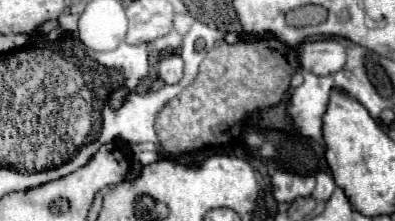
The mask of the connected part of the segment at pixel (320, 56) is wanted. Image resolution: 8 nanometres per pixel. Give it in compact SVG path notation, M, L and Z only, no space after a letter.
M339 39L305 41L297 47L301 69L315 75L331 75L345 65L345 47Z

